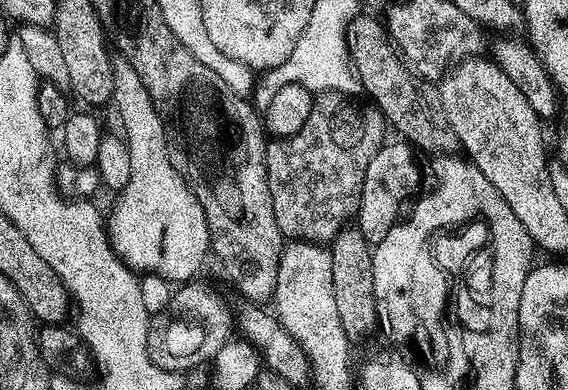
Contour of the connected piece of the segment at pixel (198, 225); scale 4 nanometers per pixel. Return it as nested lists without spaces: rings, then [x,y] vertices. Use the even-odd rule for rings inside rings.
[[[159,117],[140,118],[138,130],[132,130],[132,136],[126,141],[132,171],[130,180],[119,191],[120,199],[112,210],[112,219],[109,217],[106,222],[112,249],[124,261],[125,266],[133,271],[158,274],[172,284],[187,283],[199,275],[196,273],[199,272],[204,257],[210,254],[210,235],[202,204],[198,204],[192,187],[174,168],[170,139],[166,133],[165,123]]]

